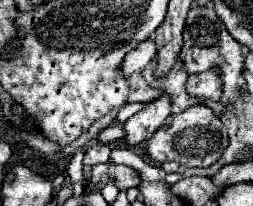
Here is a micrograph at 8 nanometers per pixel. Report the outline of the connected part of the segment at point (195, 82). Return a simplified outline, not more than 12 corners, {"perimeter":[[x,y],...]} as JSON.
{"perimeter":[[214,70],[192,74],[186,92],[200,100],[218,102],[220,84]]}

